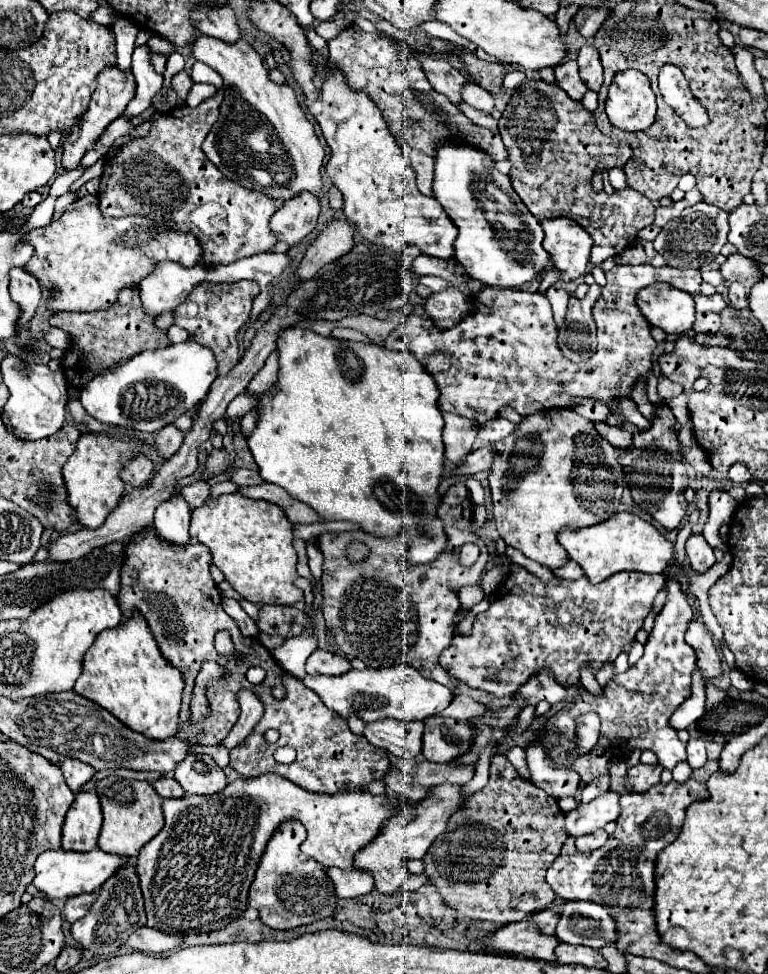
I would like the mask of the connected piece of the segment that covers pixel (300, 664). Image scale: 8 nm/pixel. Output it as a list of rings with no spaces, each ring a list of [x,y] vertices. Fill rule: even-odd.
[[[313,622],[309,626],[309,632],[301,634],[301,638],[289,638],[285,640],[283,646],[279,646],[277,650],[273,650],[275,660],[293,676],[303,678],[305,676],[305,662],[309,658],[309,654],[317,648],[317,638],[313,632]]]

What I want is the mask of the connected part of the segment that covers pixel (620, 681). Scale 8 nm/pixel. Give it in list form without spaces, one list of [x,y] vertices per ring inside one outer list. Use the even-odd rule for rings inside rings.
[[[675,578],[667,580],[667,590],[667,602],[655,618],[655,626],[647,638],[643,658],[635,666],[629,666],[627,672],[615,674],[601,690],[601,694],[593,694],[583,688],[581,694],[575,698],[577,704],[571,704],[569,708],[569,724],[565,722],[567,718],[559,722],[555,722],[557,718],[549,718],[547,724],[537,730],[535,736],[529,740],[529,744],[545,746],[549,760],[555,760],[561,766],[575,770],[585,784],[593,778],[601,778],[601,774],[607,776],[615,752],[619,750],[619,756],[623,756],[625,744],[627,750],[653,750],[659,758],[659,764],[669,770],[677,762],[685,760],[685,744],[679,742],[677,732],[669,726],[669,718],[691,694],[691,672],[697,658],[693,654],[693,648],[683,640],[683,634],[693,618],[693,608]],[[587,712],[597,712],[601,716],[601,738],[591,752],[571,758],[571,752],[577,748],[575,720]]]

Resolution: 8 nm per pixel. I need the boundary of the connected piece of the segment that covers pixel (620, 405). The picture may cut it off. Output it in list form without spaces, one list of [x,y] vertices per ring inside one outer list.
[[[621,398],[619,402],[613,402],[613,406],[609,408],[613,414],[621,414],[625,420],[629,420],[629,422],[633,422],[637,428],[647,428],[649,424],[647,424],[647,418],[643,418],[641,416],[641,412],[639,412],[639,406],[633,402],[633,400],[629,400],[629,398]]]

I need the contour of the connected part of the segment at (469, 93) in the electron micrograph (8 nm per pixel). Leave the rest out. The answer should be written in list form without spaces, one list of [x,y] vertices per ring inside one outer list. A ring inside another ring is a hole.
[[[467,82],[463,90],[465,90],[465,92],[463,92],[463,100],[465,100],[467,104],[471,104],[473,108],[477,108],[477,110],[481,110],[481,112],[487,112],[487,114],[493,112],[493,108],[495,108],[495,98],[493,98],[487,90],[479,88],[479,86],[473,84],[473,82]]]

